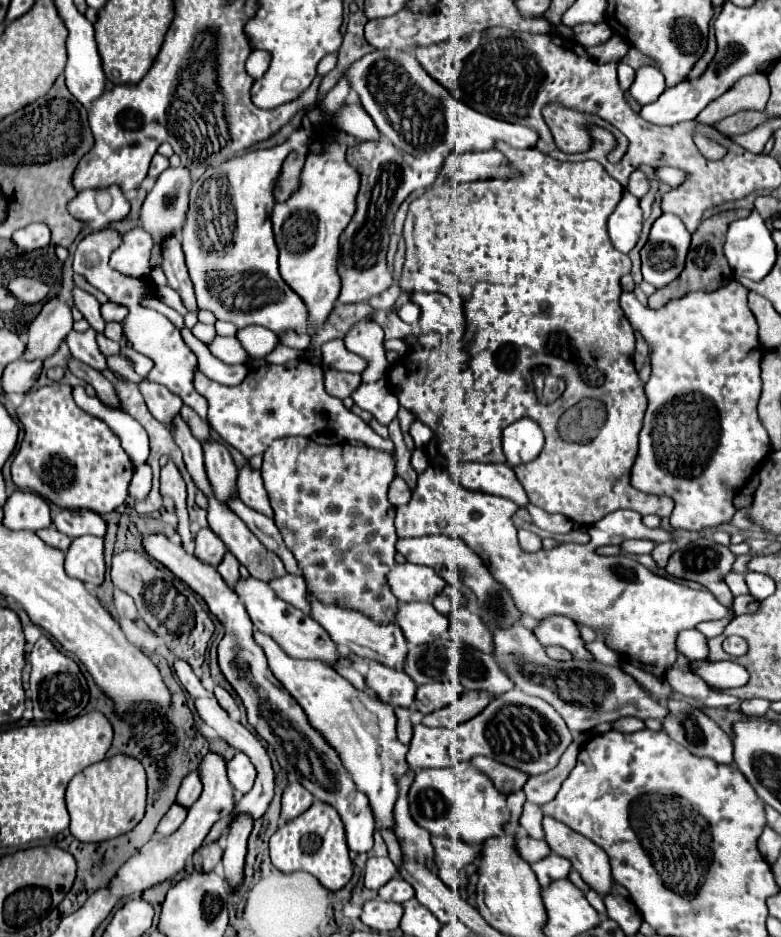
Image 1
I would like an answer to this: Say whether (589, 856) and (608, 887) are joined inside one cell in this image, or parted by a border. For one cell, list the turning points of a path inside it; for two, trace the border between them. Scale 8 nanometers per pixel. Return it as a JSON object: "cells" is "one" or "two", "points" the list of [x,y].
{"cells":"one","points":[[596,878]]}

